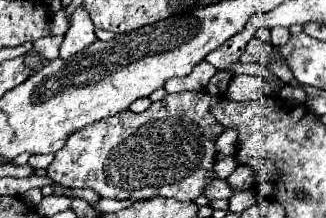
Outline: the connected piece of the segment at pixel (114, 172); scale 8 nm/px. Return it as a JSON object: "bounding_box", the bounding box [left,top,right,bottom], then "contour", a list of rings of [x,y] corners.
{"bounding_box":[46,91,224,201],"contour":[[[182,91],[166,95],[162,101],[152,103],[144,113],[132,113],[130,109],[126,109],[120,115],[102,119],[100,123],[94,123],[92,127],[86,127],[70,135],[68,143],[60,151],[56,151],[54,161],[46,167],[46,173],[52,181],[64,187],[90,187],[98,195],[108,199],[154,199],[162,195],[172,197],[176,201],[194,201],[202,195],[206,183],[214,179],[214,143],[218,135],[224,131],[224,127],[220,127],[220,123],[212,119],[210,107],[218,101],[220,97],[212,97],[202,91]]]}

